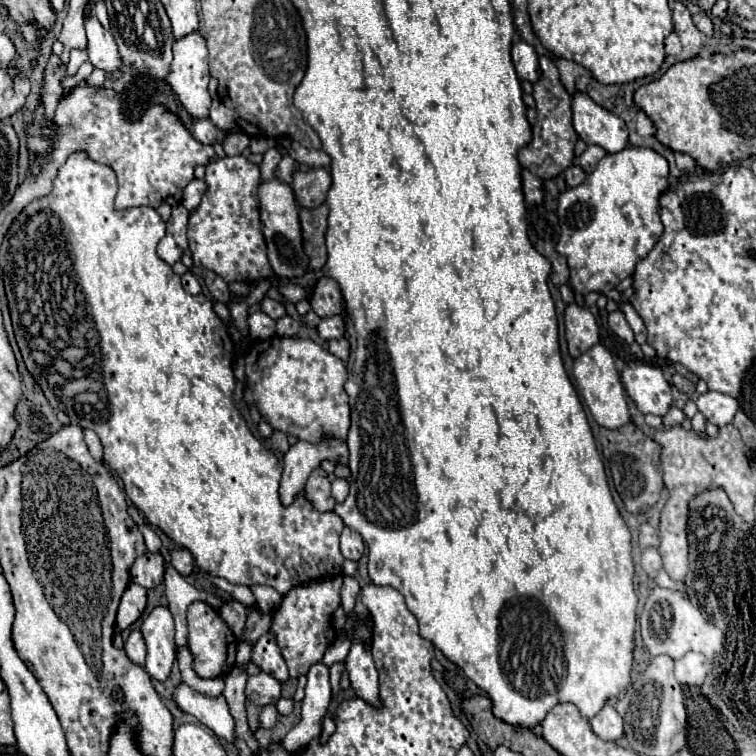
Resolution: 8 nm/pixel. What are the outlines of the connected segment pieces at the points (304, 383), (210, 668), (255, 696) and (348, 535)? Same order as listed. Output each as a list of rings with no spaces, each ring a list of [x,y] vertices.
[[[269,339],[255,341],[245,357],[245,373],[249,377],[249,389],[245,401],[255,403],[261,415],[279,429],[297,439],[317,443],[323,433],[339,439],[347,437],[349,431],[349,403],[343,389],[347,381],[347,369],[341,359],[331,355],[327,349],[311,339]]]
[[[203,601],[191,603],[189,611],[187,611],[187,627],[189,627],[187,647],[189,647],[191,655],[193,655],[193,667],[195,667],[195,673],[199,677],[203,677],[203,679],[221,677],[221,671],[229,671],[235,665],[237,637],[223,623],[221,615],[217,611],[213,611],[213,607],[209,607]]]
[[[257,673],[247,679],[245,695],[251,703],[263,707],[269,703],[275,703],[281,697],[281,685],[267,673]]]
[[[345,527],[343,533],[341,533],[341,553],[345,559],[351,559],[351,561],[359,561],[363,557],[363,551],[365,551],[365,543],[363,543],[363,537]]]

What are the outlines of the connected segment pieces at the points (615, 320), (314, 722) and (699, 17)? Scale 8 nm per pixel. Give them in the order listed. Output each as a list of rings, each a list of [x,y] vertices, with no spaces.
[[[615,311],[615,313],[609,313],[609,327],[615,335],[619,335],[621,339],[625,339],[629,345],[635,341],[633,339],[633,331],[629,327],[629,323],[625,321],[625,315],[621,311]]]
[[[315,663],[307,673],[305,697],[301,701],[301,721],[285,735],[283,747],[293,753],[303,749],[312,739],[323,731],[323,717],[331,701],[329,669],[321,663]]]
[[[697,13],[697,15],[693,15],[693,23],[695,23],[695,27],[697,27],[701,33],[705,33],[707,37],[711,37],[711,19],[709,19],[707,13]]]

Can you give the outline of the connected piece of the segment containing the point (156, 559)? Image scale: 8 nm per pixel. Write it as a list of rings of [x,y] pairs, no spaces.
[[[145,553],[139,559],[135,559],[133,567],[131,567],[131,581],[145,587],[145,589],[153,589],[163,581],[163,555],[153,555],[153,553]]]

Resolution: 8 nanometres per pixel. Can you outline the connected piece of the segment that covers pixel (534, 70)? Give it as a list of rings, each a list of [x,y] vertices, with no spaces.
[[[525,41],[513,43],[511,59],[513,59],[513,65],[515,65],[515,71],[517,71],[519,79],[525,79],[525,81],[531,81],[531,83],[537,81],[539,63],[537,63],[537,53],[531,45],[527,45]]]

